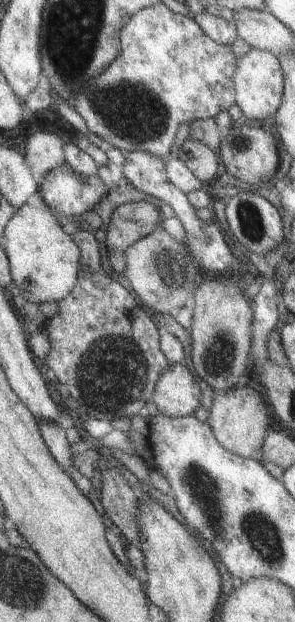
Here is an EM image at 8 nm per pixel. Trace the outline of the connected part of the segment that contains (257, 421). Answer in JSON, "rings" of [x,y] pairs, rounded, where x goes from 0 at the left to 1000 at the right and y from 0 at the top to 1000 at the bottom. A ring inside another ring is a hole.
{"rings":[[[820,614],[810,621],[756,632],[742,632],[705,661],[702,682],[732,703],[732,709],[834,738],[888,740],[888,714],[895,706],[922,695],[902,650],[881,632]]]}

